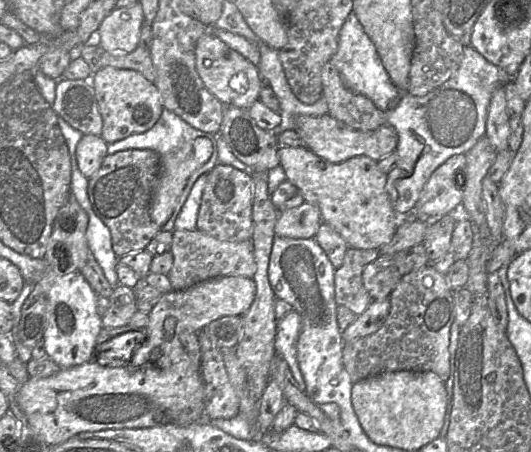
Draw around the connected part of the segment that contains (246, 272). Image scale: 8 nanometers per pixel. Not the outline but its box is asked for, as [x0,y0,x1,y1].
[167,229,256,290]

